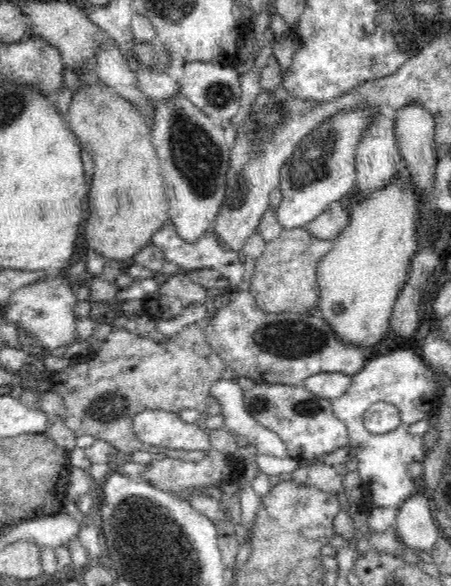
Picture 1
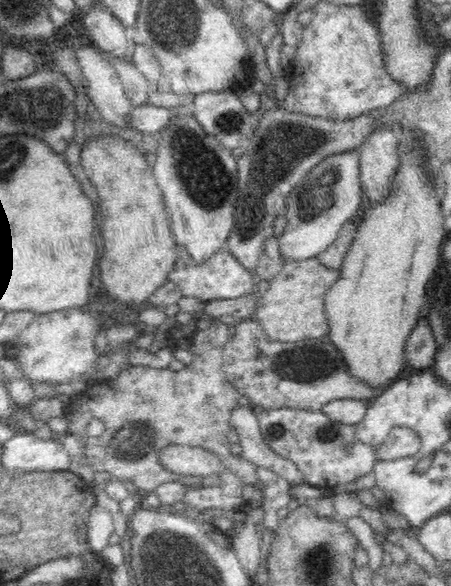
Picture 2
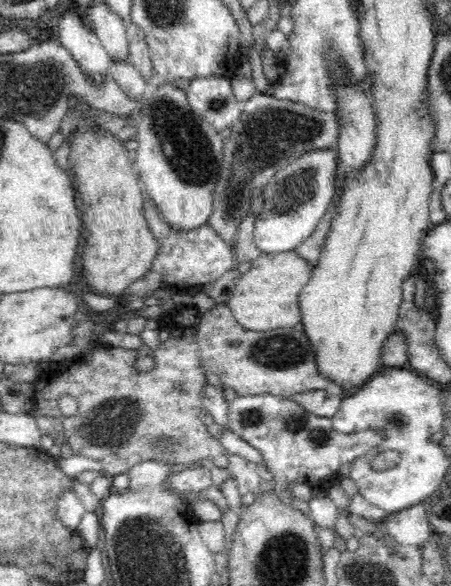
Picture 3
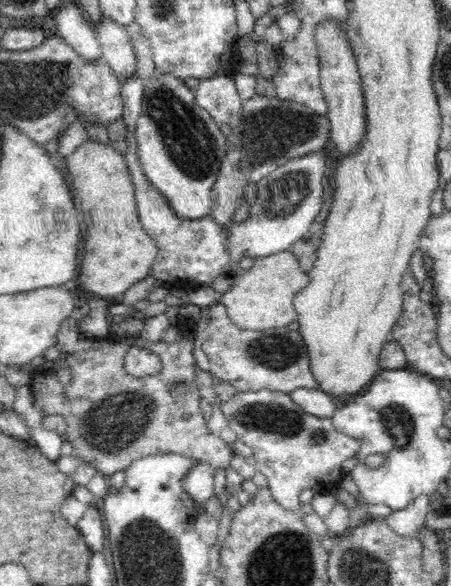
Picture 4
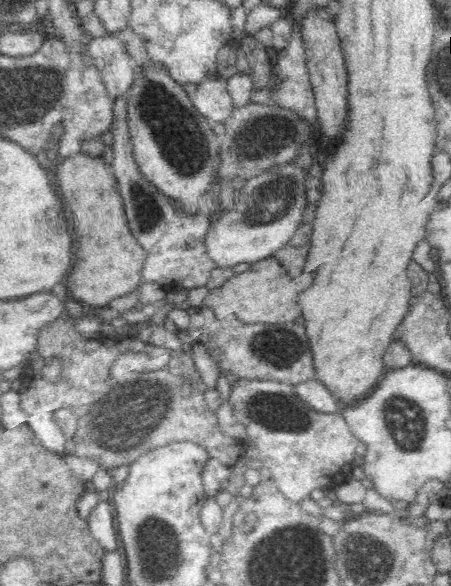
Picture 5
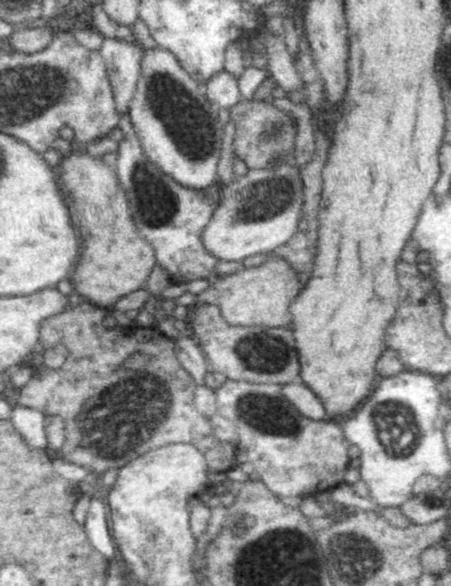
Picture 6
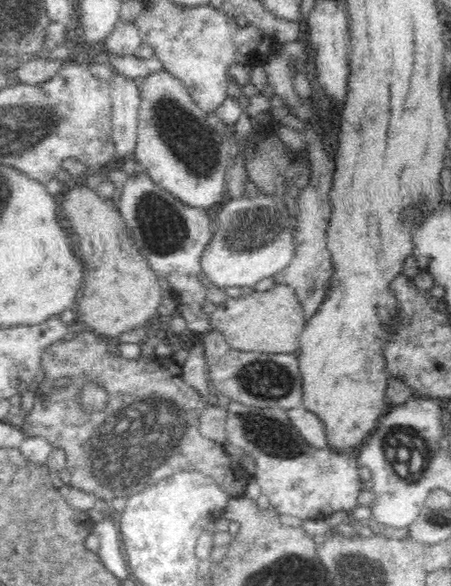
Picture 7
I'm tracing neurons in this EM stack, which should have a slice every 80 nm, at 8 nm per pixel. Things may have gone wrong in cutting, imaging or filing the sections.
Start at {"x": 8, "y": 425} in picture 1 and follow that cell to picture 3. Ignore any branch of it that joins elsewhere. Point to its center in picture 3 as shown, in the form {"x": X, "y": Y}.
{"x": 21, "y": 429}

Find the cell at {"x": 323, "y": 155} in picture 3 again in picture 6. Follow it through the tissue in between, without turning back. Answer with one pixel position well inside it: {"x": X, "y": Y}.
{"x": 263, "y": 210}

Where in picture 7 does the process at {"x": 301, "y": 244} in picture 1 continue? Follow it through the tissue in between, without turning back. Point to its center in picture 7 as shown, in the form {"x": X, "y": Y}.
{"x": 269, "y": 323}

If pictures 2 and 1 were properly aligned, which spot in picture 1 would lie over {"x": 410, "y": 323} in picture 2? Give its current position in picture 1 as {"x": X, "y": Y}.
{"x": 393, "y": 299}

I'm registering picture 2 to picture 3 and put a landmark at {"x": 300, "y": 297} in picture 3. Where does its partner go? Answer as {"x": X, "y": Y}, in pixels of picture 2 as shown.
{"x": 320, "y": 306}

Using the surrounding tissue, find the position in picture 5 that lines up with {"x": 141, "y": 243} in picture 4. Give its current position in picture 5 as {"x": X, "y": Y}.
{"x": 133, "y": 248}

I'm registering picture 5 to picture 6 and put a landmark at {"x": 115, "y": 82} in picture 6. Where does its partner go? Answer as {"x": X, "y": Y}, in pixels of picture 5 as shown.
{"x": 107, "y": 87}

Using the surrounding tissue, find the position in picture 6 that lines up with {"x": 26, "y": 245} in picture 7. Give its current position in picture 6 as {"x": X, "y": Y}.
{"x": 20, "y": 215}

